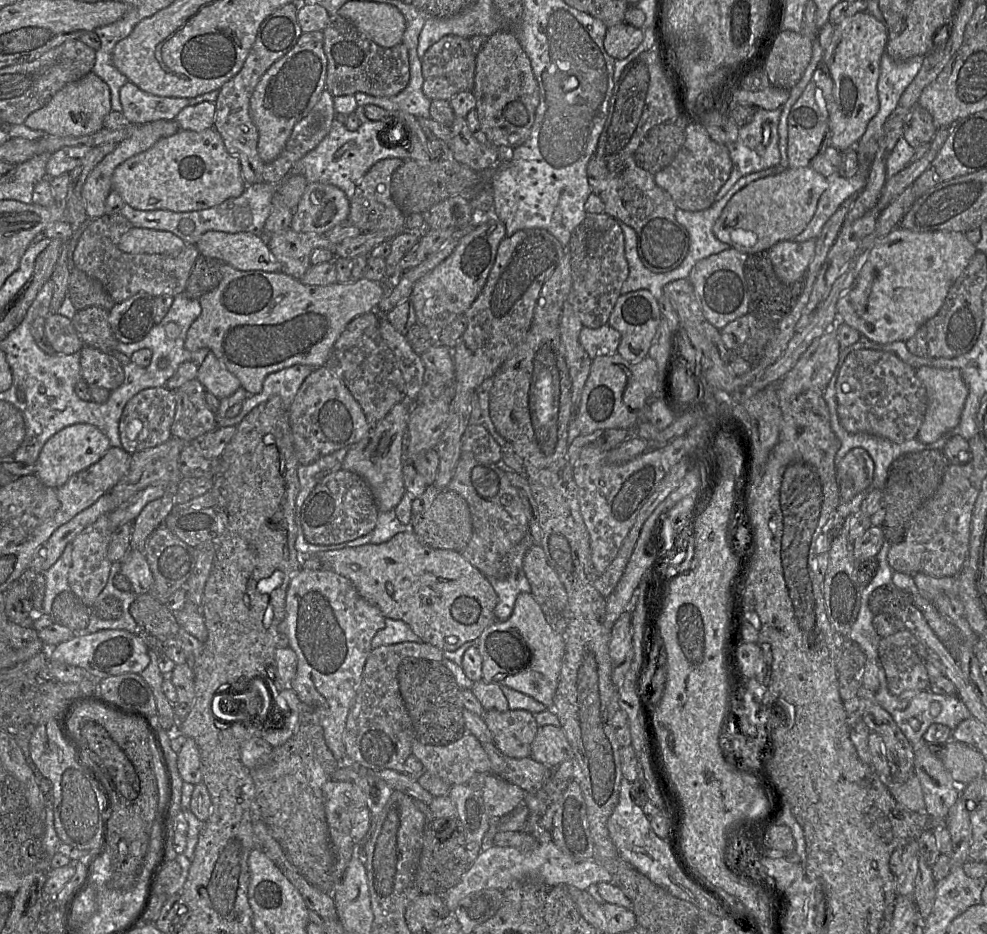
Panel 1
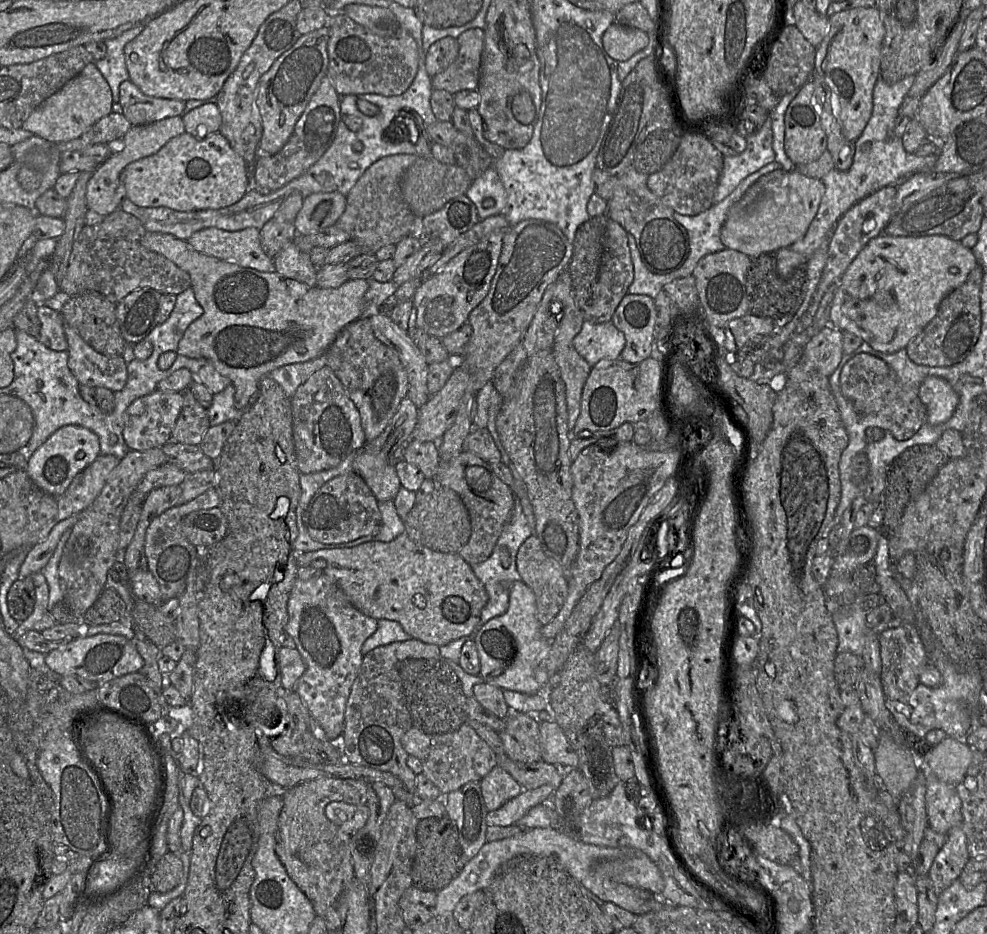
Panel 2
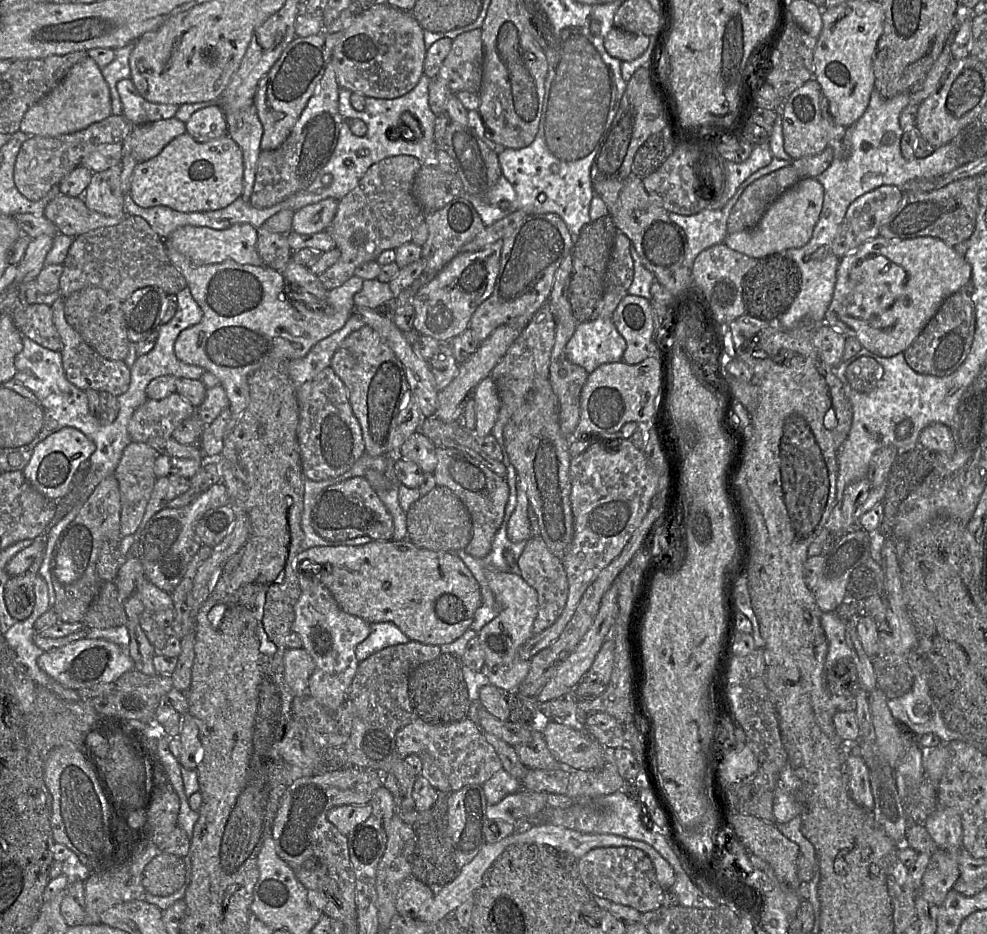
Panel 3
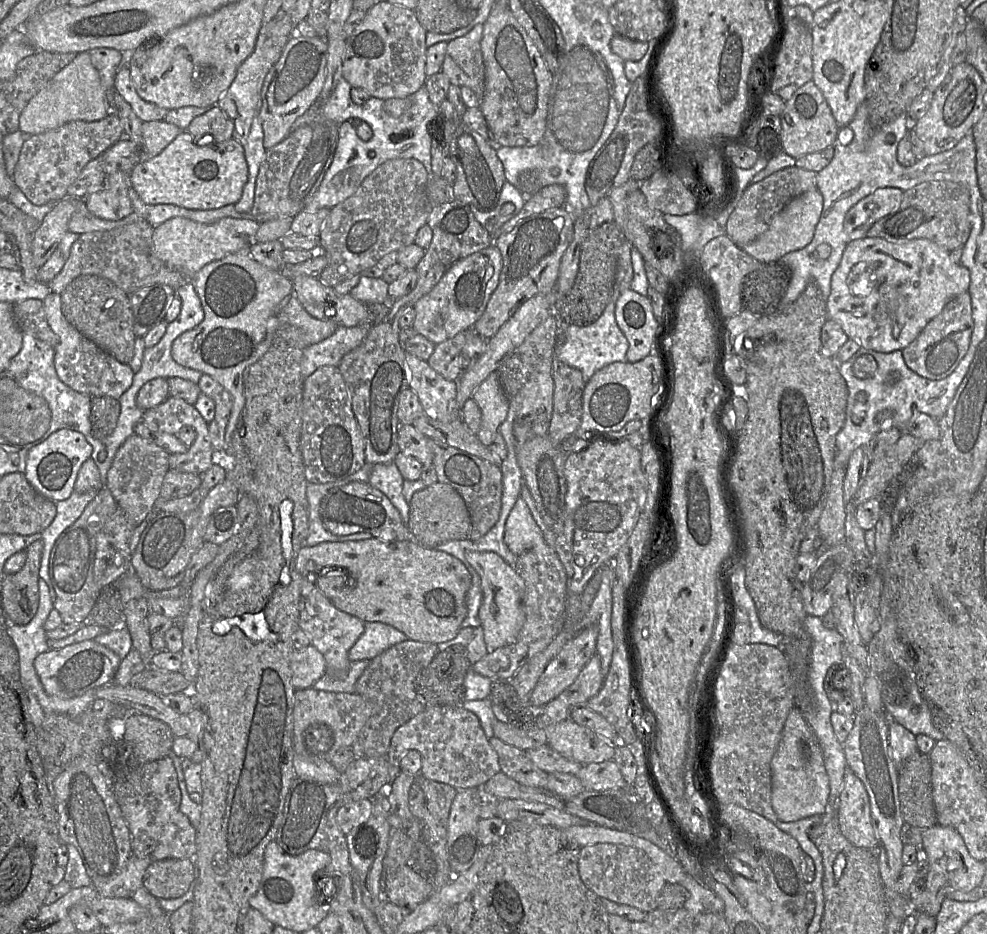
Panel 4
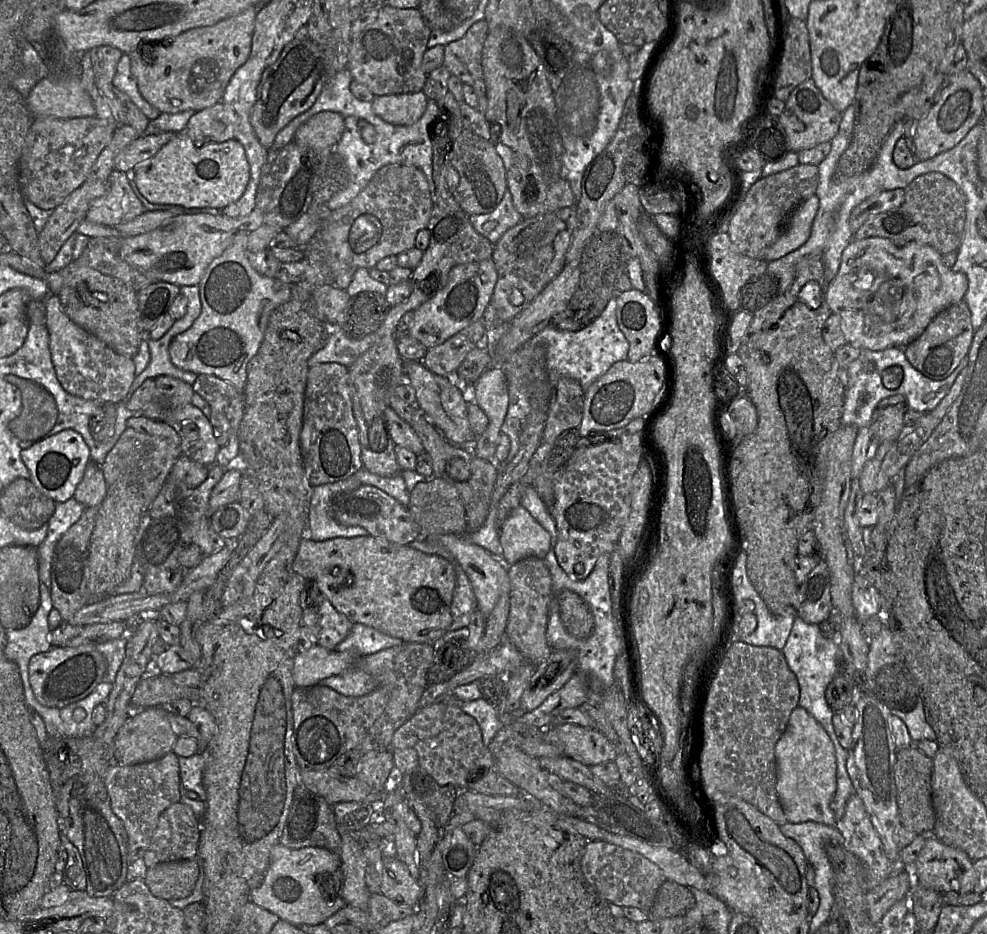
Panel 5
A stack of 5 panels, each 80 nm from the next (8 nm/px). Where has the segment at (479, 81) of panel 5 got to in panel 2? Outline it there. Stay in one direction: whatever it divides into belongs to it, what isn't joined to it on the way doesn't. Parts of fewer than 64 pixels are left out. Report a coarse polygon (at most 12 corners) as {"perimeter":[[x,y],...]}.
{"perimeter":[[484,30],[457,38],[459,53],[432,77],[433,90],[477,90]]}

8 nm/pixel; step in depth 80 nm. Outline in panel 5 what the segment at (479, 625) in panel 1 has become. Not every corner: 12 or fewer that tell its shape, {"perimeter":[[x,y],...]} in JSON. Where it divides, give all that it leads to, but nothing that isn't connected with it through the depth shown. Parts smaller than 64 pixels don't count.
{"perimeter":[[305,536],[292,568],[404,643],[453,621],[454,565],[373,536]]}

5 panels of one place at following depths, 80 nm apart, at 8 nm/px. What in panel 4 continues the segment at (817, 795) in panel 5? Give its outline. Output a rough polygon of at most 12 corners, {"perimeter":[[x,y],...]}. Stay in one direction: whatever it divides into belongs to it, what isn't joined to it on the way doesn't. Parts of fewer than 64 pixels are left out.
{"perimeter":[[794,707],[771,762],[782,822],[823,815],[823,750]]}

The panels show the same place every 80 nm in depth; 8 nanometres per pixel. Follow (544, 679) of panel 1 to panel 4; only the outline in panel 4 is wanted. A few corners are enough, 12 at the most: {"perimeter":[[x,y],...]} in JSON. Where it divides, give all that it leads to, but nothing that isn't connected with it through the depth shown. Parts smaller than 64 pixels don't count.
{"perimeter":[[466,551],[481,579],[487,651],[518,642],[523,579],[494,552]]}

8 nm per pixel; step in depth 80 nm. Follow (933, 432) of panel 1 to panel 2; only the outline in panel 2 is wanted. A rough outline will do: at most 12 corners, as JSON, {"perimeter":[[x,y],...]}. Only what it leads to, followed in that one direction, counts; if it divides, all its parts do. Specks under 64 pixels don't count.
{"perimeter":[[936,376],[922,382],[919,396],[926,422],[951,419],[959,396]]}

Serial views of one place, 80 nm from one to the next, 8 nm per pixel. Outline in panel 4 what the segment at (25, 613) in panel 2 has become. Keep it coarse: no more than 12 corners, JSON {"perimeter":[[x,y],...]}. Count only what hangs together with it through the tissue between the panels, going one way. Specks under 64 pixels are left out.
{"perimeter":[[42,539],[5,575],[2,607],[15,625],[38,610]]}

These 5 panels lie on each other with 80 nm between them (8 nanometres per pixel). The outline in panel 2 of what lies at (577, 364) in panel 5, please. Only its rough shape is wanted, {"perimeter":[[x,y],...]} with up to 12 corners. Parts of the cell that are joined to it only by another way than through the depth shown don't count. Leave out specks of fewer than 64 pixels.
{"perimeter":[[584,321],[573,339],[593,367],[617,359],[625,337],[611,321]]}

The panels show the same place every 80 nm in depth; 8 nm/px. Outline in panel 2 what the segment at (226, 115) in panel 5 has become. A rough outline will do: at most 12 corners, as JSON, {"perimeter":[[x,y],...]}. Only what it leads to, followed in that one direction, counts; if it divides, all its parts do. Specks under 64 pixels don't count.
{"perimeter":[[205,104],[182,117],[185,132],[204,139],[219,131],[217,104]]}

